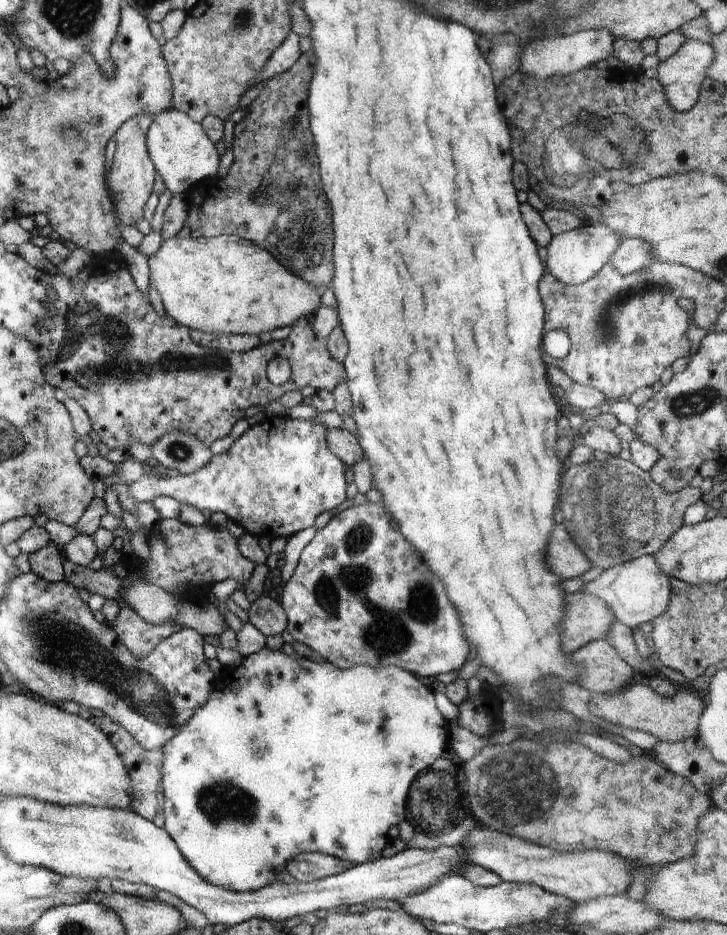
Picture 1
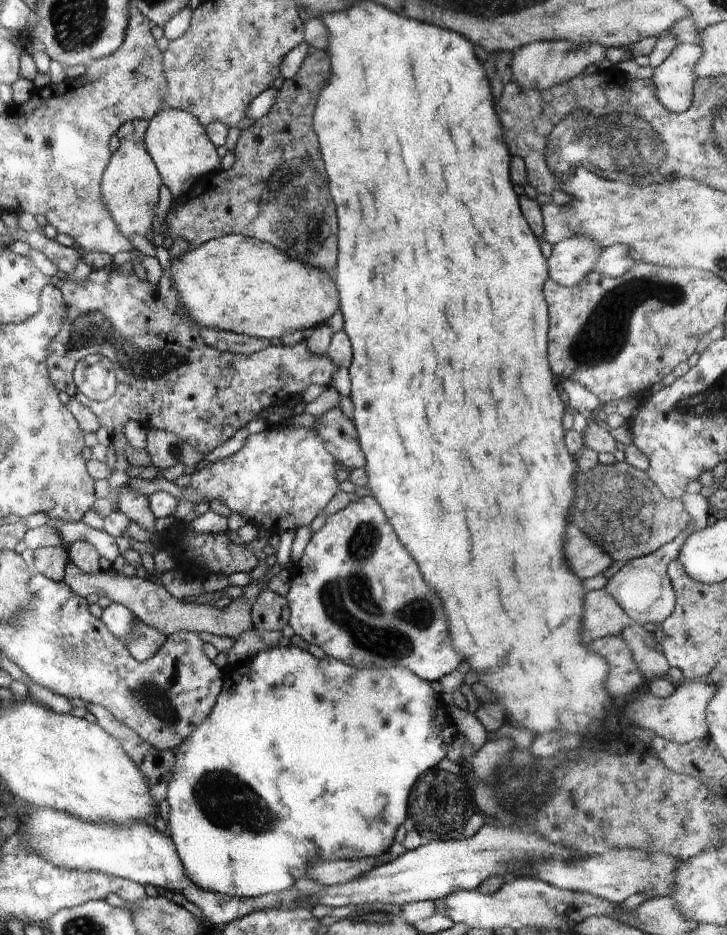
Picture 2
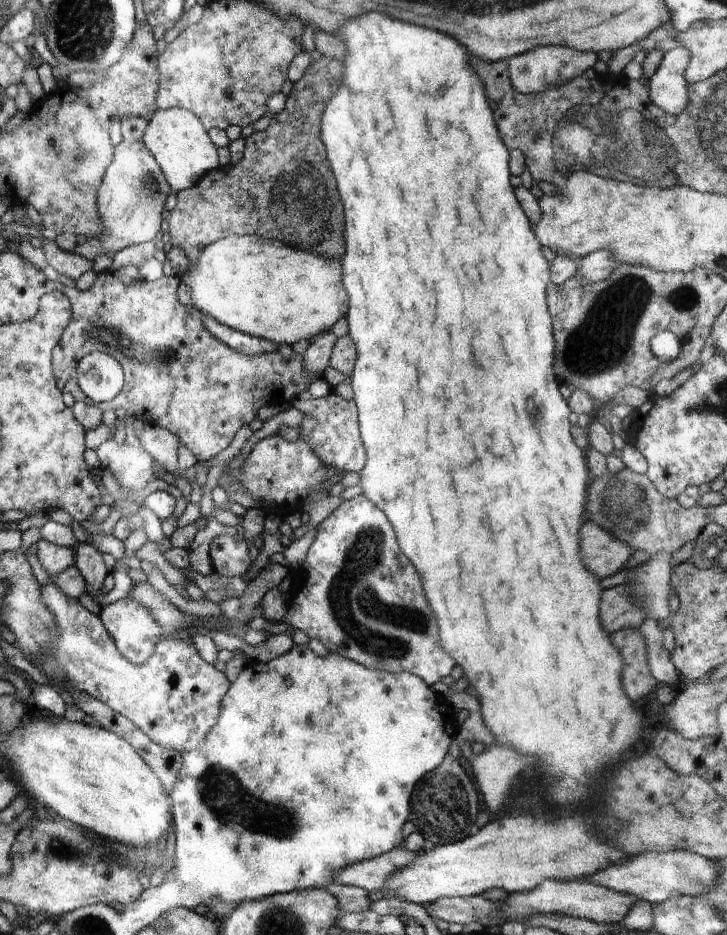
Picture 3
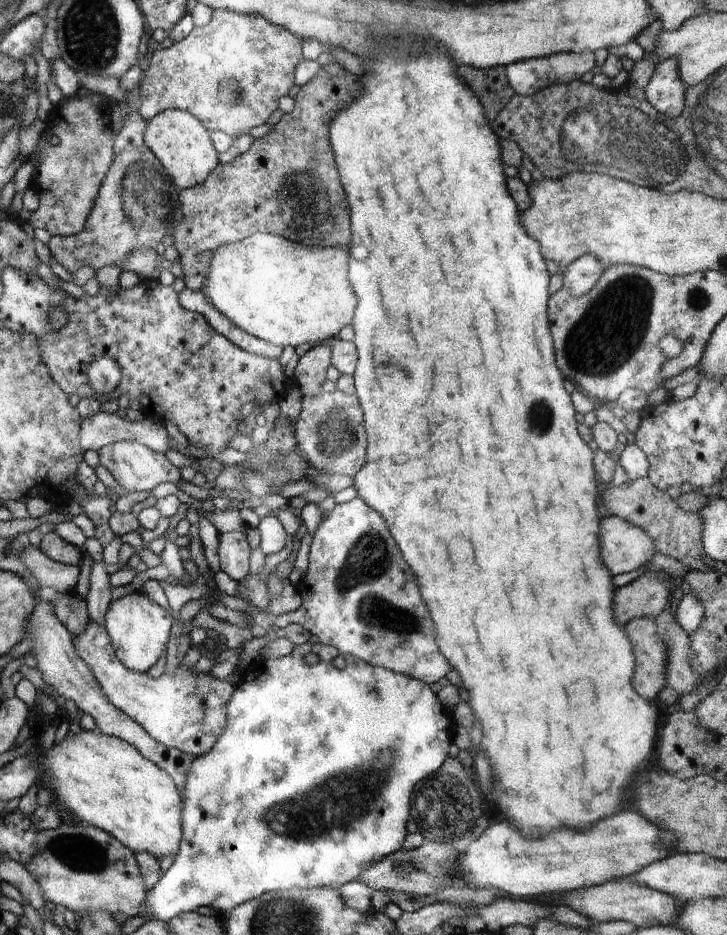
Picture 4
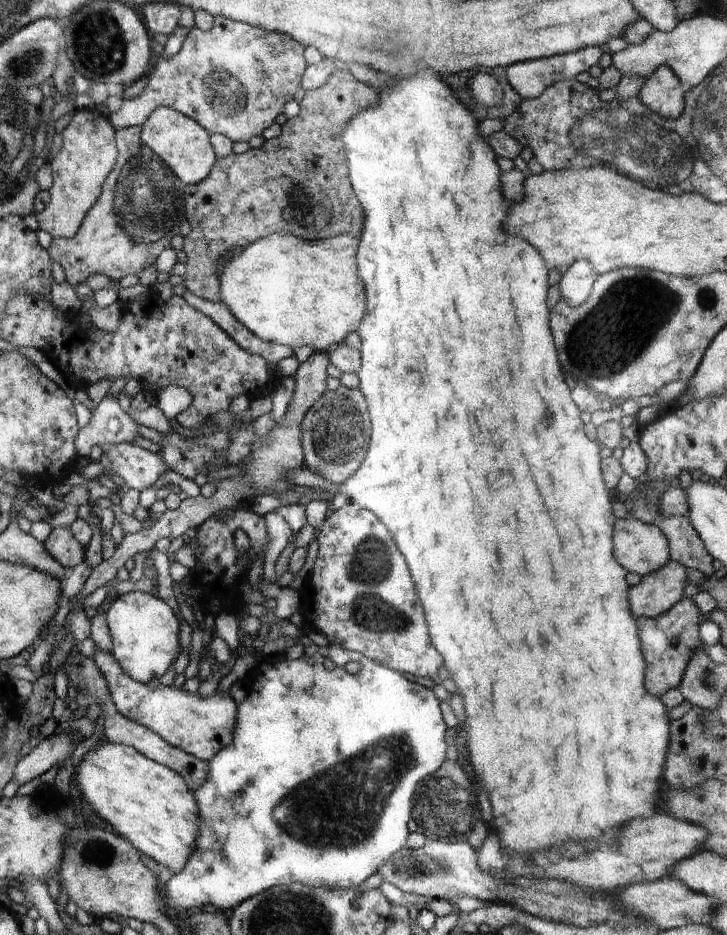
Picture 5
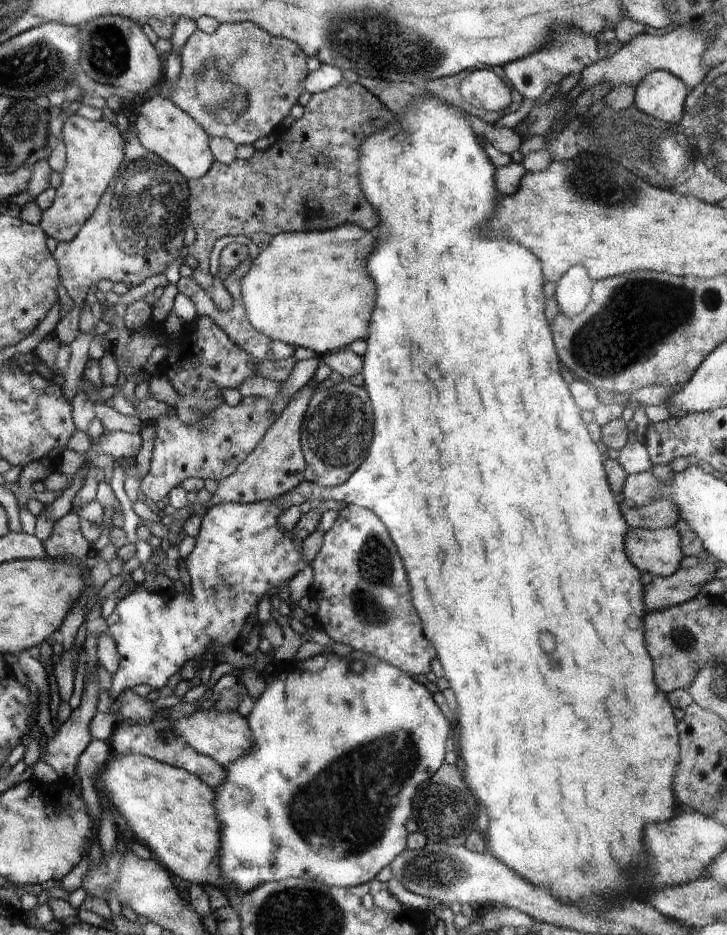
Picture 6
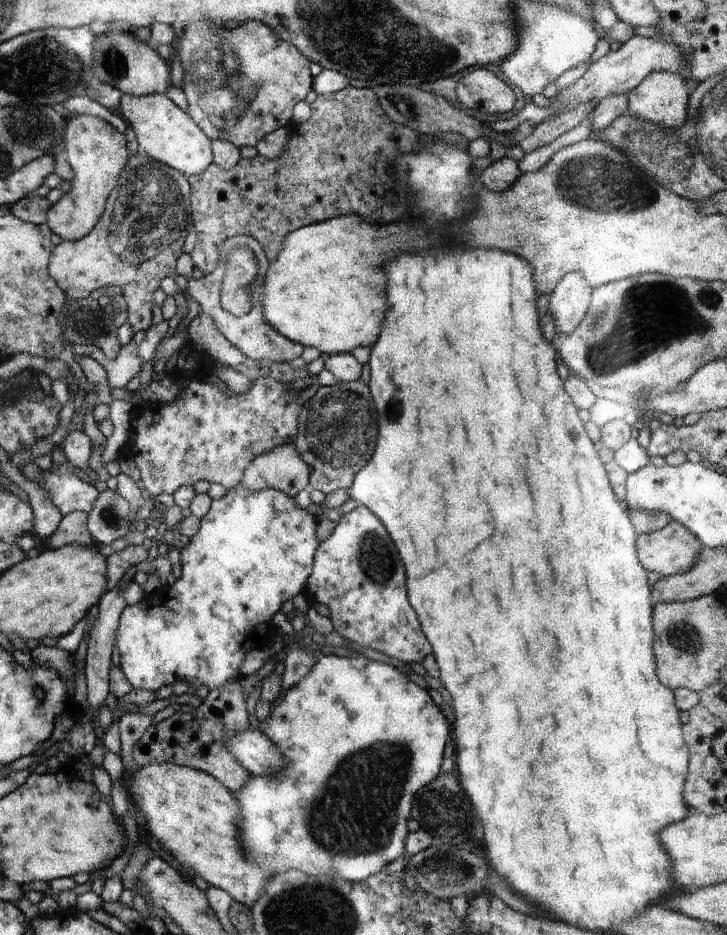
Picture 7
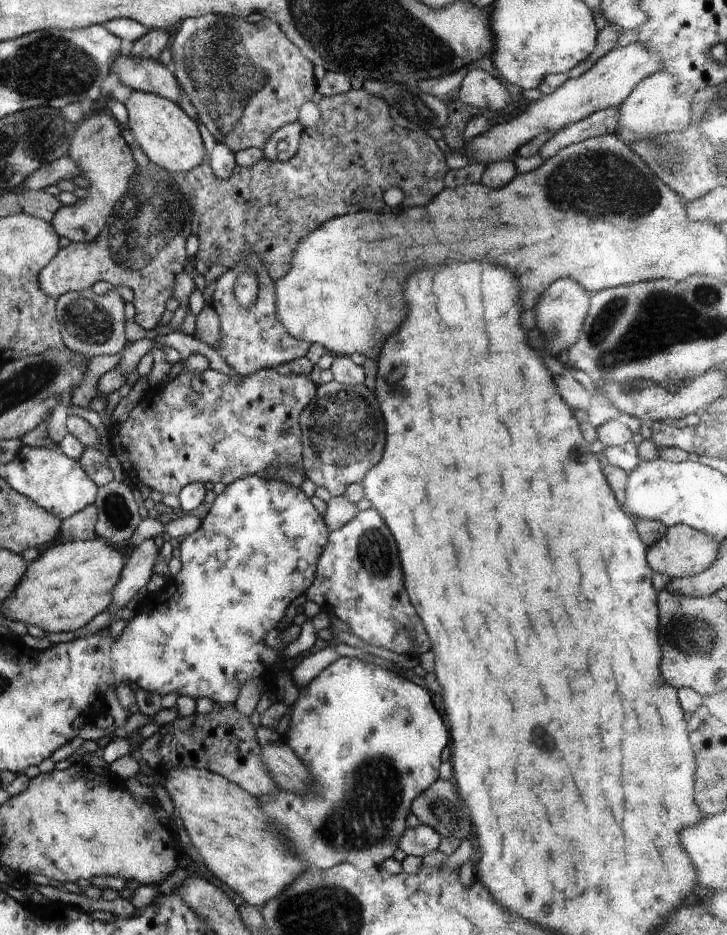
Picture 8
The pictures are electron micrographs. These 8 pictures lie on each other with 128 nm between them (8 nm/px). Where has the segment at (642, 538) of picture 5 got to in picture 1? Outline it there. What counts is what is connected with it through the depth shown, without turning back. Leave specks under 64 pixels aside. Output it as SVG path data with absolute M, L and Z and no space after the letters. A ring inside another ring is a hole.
M556 524L546 546L546 566L558 578L576 578L592 568L592 562L576 544L572 544L564 526Z

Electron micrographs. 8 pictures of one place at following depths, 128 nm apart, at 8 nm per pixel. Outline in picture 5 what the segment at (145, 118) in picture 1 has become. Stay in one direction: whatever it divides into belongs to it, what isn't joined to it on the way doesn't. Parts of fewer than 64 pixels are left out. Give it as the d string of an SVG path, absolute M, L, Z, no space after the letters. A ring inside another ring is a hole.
M132 125L116 130L116 144L119 148L119 158L111 174L106 177L102 185L102 192L96 204L88 210L78 232L70 240L64 237L52 239L49 255L64 269L66 282L72 288L79 284L86 284L92 274L104 274L118 282L128 274L139 275L144 268L155 264L158 256L170 247L172 238L180 235L180 227L185 219L184 198L185 184L169 169L169 166L142 140L143 128Z

